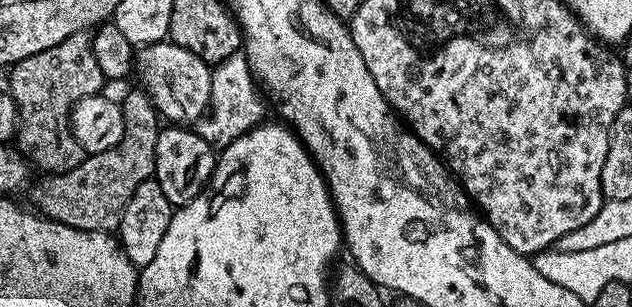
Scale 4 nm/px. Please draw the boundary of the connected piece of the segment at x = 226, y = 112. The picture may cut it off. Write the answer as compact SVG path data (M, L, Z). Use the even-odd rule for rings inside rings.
M237 53L226 57L224 63L217 63L212 67L208 110L203 117L196 120L195 133L213 149L229 147L231 143L238 141L238 137L242 137L247 131L254 129L265 118L264 103L266 107L265 96L252 75L245 55Z

